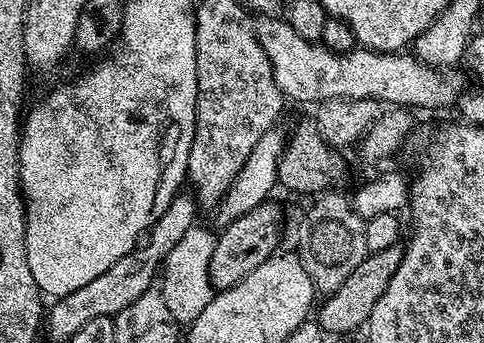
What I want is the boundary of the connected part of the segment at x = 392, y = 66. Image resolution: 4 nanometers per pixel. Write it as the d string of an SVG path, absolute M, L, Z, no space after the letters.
M283 16L255 18L256 38L262 43L262 51L266 51L266 59L270 59L270 67L274 71L274 79L278 83L281 93L289 102L312 101L319 103L335 97L354 97L356 99L374 99L387 103L392 107L413 107L421 105L424 109L436 109L439 105L455 106L465 92L464 77L456 67L437 67L419 61L411 52L376 53L372 49L353 47L347 53L336 53L327 49L323 43L307 41L290 27L290 23Z

